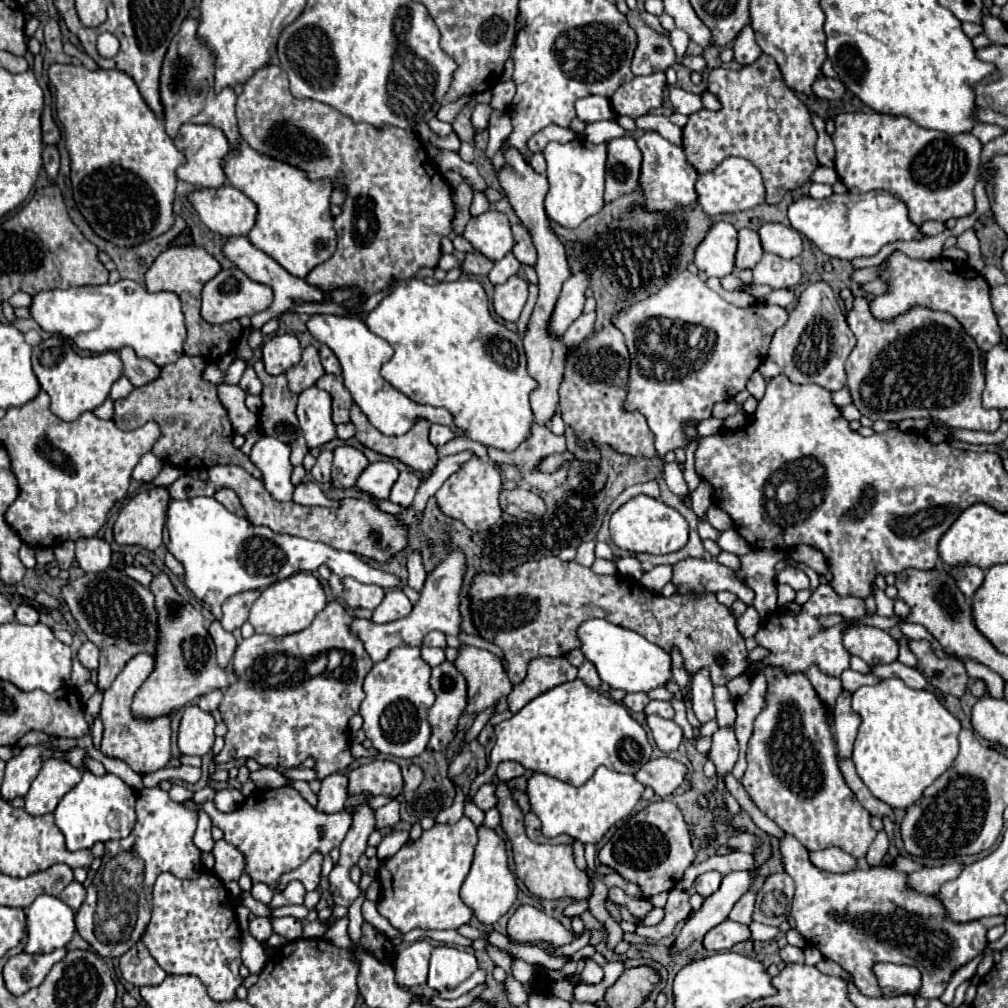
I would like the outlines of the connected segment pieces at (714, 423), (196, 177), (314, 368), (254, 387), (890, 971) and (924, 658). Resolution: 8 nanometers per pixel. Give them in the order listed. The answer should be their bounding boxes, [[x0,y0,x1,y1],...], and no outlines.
[[697,417,724,436],[173,124,231,188],[285,346,325,394],[239,366,261,394],[873,962,921,998],[909,640,969,696]]

